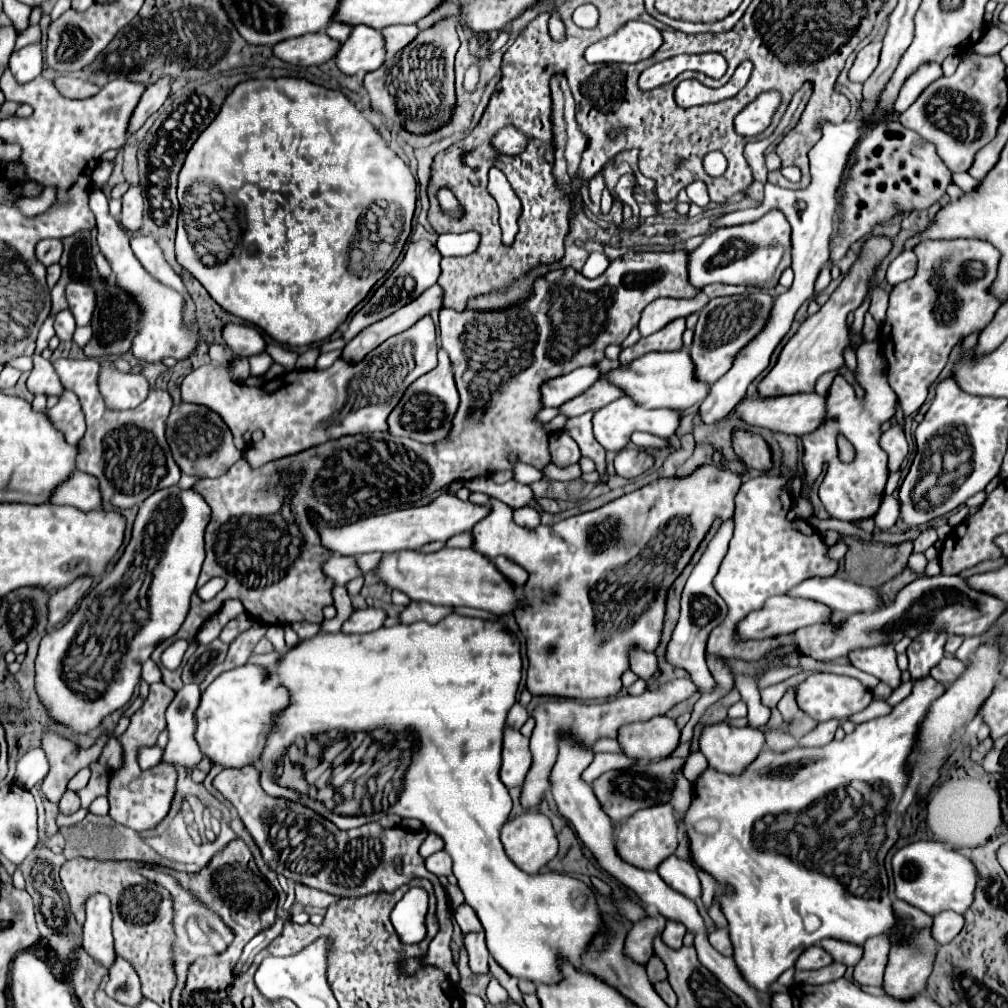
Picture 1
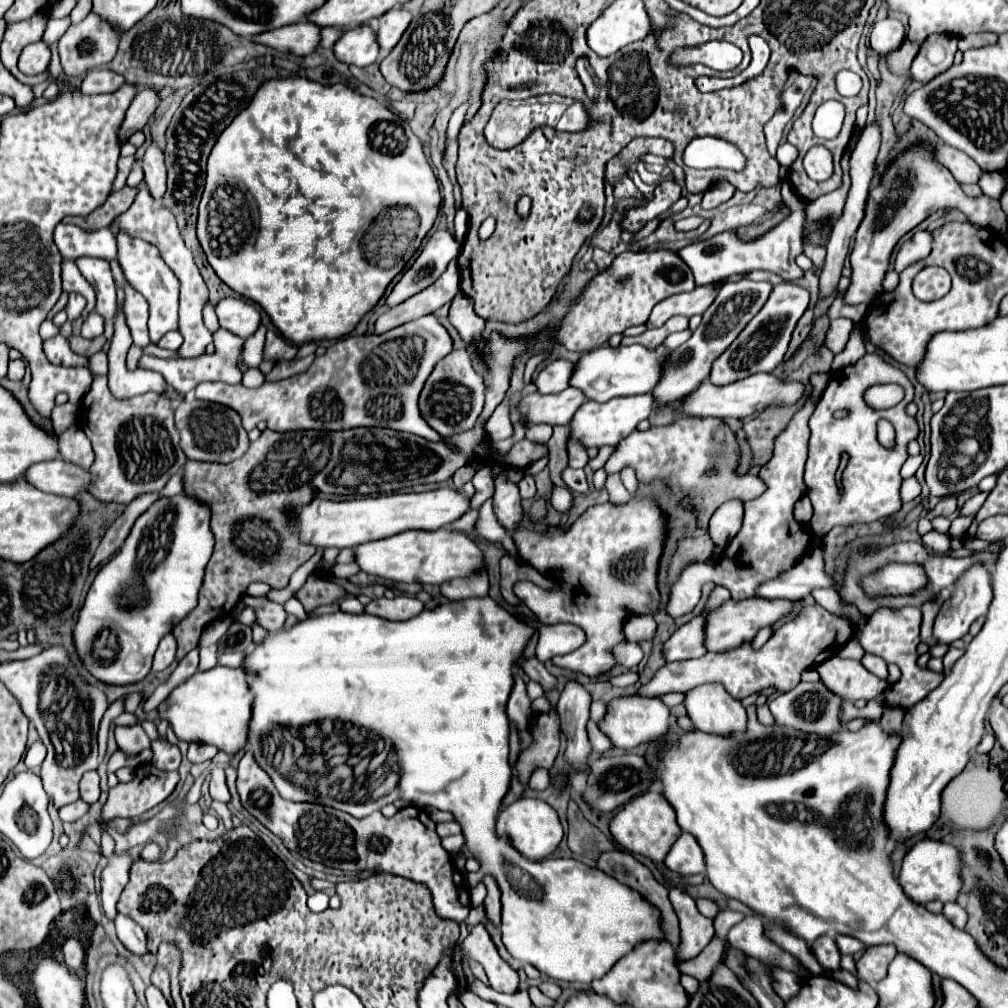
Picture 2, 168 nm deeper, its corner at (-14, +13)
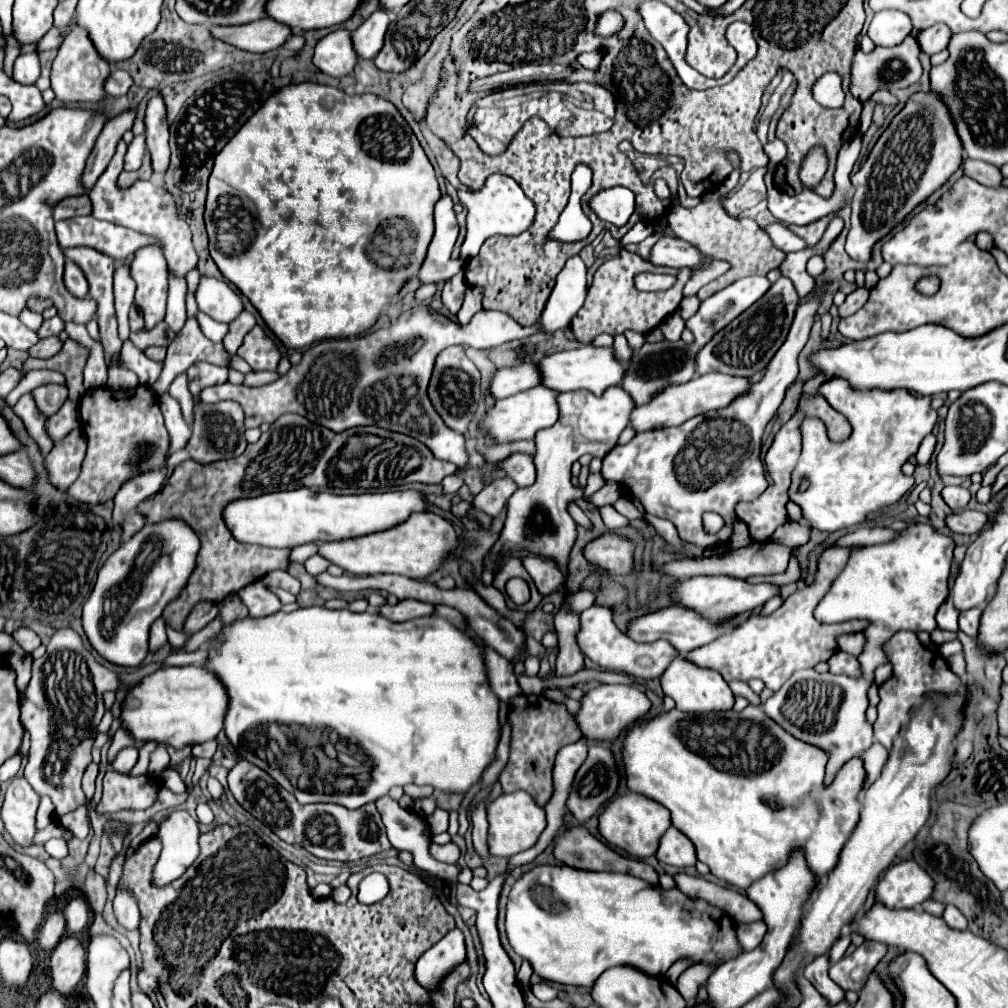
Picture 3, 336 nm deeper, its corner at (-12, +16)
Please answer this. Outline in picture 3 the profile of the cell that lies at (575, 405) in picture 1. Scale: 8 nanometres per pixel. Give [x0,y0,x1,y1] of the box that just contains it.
[481,388,561,442]

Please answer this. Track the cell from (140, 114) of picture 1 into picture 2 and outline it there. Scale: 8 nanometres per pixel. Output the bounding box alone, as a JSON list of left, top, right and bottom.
[119,89,159,145]

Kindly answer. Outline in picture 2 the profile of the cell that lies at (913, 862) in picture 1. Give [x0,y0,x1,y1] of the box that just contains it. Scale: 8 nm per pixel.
[899,839,961,905]

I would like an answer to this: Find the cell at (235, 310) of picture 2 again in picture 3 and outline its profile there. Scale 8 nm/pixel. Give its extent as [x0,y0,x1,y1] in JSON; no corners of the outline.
[195,278,243,324]

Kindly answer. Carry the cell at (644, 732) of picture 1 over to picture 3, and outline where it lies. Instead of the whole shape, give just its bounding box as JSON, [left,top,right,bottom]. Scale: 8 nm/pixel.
[575,684,651,740]

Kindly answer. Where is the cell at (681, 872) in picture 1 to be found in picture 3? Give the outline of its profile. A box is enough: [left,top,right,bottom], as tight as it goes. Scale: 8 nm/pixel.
[655,826,697,868]

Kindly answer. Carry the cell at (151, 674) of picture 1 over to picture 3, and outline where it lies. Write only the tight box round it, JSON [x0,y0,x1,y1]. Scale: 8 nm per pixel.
[149,618,167,652]

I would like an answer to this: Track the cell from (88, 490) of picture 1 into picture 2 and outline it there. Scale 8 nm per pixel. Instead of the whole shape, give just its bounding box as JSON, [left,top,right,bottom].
[25,459,89,497]

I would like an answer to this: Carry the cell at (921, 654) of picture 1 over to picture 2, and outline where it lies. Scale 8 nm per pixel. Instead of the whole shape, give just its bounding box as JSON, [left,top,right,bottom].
[933,561,993,643]

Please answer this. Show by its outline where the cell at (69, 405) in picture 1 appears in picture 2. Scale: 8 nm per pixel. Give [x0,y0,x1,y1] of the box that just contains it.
[57,427,93,469]

